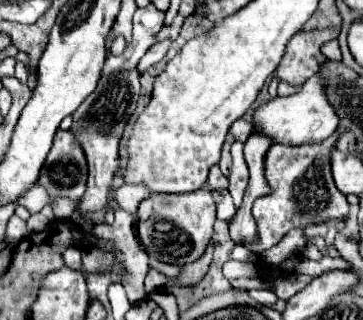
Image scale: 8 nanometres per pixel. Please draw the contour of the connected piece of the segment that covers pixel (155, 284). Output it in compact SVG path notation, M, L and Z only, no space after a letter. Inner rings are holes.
M150 268L150 272L148 272L148 276L145 278L145 291L146 295L154 292L154 290L160 290L160 288L164 288L167 285L166 276L162 276L160 272L156 272L156 270L152 270Z

